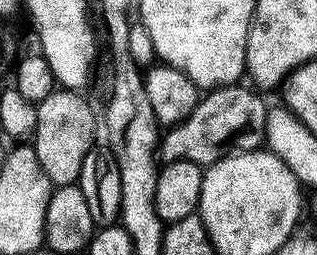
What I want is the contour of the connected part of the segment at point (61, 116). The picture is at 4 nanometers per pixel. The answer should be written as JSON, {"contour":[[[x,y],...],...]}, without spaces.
{"contour":[[[56,90],[37,106],[37,126],[33,137],[33,147],[41,170],[51,180],[52,185],[74,184],[85,166],[85,154],[96,147],[95,112],[89,101],[79,90]]]}

